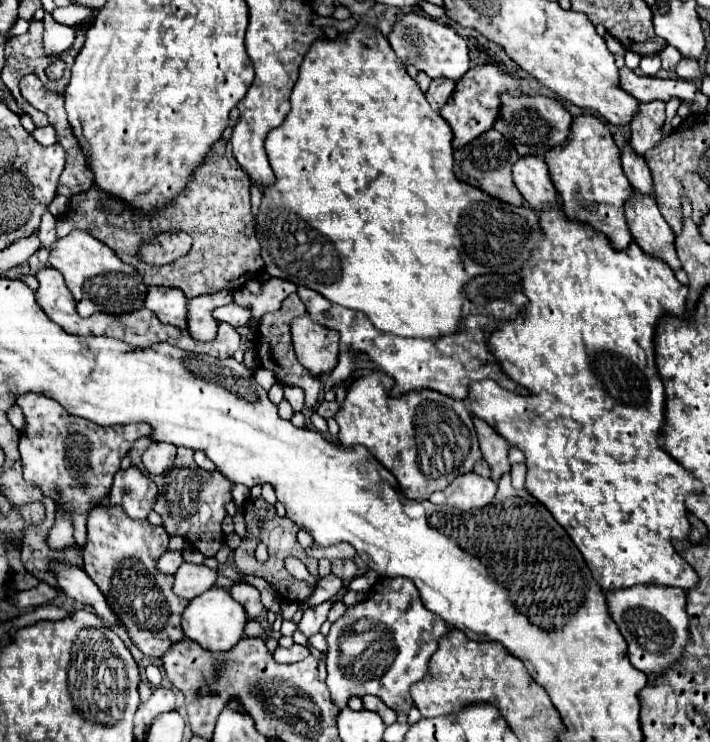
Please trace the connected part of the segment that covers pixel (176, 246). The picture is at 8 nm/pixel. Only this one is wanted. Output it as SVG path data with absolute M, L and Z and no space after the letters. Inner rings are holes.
M186 232L180 234L160 234L152 242L144 244L140 250L140 256L148 264L170 264L176 258L184 256L190 250L190 236Z

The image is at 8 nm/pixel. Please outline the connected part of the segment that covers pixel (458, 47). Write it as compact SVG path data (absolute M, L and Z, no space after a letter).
M408 14L388 34L388 42L394 48L396 56L406 66L412 64L418 70L426 72L430 78L448 78L448 80L458 82L468 70L468 46L466 46L466 40L456 30L452 30L452 28L448 28L448 26L436 22L436 20L416 16L416 14Z

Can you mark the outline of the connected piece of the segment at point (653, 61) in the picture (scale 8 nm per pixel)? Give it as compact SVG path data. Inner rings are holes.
M658 54L650 56L643 56L640 61L639 67L647 76L656 76L657 72L661 69L661 59Z

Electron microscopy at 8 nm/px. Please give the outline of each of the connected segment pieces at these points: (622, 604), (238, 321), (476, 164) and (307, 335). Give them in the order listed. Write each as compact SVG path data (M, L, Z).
M632 586L626 590L614 590L606 594L610 614L614 610L614 622L628 642L628 658L634 668L644 674L664 674L674 666L690 642L686 592L682 588L666 586Z
M230 302L230 304L222 306L222 308L216 308L214 310L214 318L218 322L228 322L234 328L244 328L246 322L250 320L250 310L240 306L240 304L236 304L236 302Z
M488 130L482 136L478 136L474 142L466 144L462 150L454 152L454 174L462 180L468 182L472 186L478 186L480 190L488 192L490 196L508 202L508 204L524 204L522 194L518 192L518 188L512 182L512 166L518 160L518 152L514 150L514 146L496 130Z
M306 312L292 322L292 342L298 360L314 374L320 376L336 366L338 332L314 322Z

